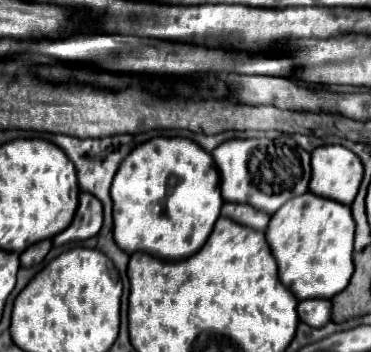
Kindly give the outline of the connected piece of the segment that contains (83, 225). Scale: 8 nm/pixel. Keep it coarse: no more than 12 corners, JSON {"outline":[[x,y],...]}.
{"outline":[[82,191],[74,221],[54,245],[84,241],[102,227],[102,203]]}

